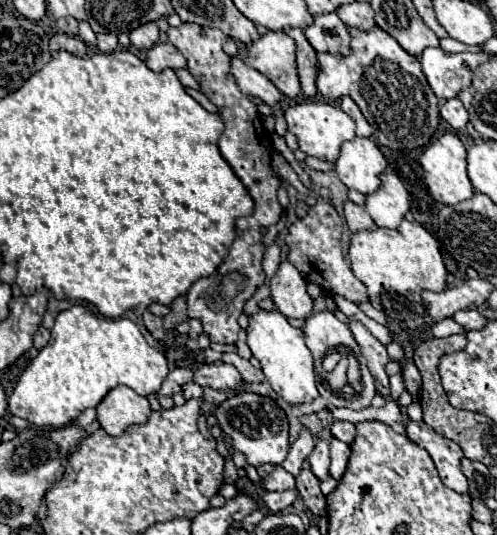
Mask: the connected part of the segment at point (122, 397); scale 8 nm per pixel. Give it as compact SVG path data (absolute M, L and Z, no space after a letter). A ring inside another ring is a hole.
M130 387L112 389L96 407L98 423L108 435L122 435L128 425L144 423L148 419L150 405L146 397L134 393Z

